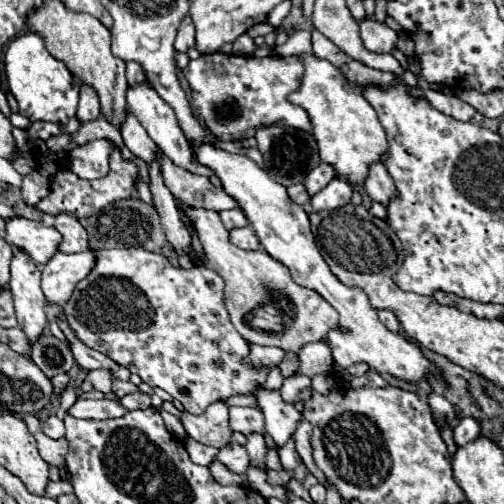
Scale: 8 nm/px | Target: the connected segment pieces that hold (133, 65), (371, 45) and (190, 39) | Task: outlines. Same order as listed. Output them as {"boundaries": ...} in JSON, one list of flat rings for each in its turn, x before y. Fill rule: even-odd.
{"boundaries":[[[129,61,129,63,127,63,127,81,129,81,129,85,141,83,143,79,145,79,143,67,141,67,137,61]],[[365,17,359,21,359,31,361,31,361,39,363,45,369,51,375,53,391,53,397,41,397,33,393,29,389,29,385,23,377,21,375,17]],[[187,15,183,23,179,25,177,39,175,39,175,51,187,51,189,47,195,47,195,25,193,25,193,19]]]}

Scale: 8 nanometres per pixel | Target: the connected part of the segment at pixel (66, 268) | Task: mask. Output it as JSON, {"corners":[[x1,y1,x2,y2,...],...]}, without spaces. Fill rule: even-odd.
{"corners":[[93,249,81,253,59,253,43,267,43,293,49,303,65,303,79,281,83,281,97,263]]}

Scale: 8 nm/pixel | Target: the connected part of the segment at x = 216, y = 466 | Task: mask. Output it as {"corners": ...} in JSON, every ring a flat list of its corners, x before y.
{"corners":[[219,461,211,463,209,469,211,469,211,475,215,477,215,481,221,483,221,485,235,485,235,487,239,487,239,485,245,483,245,475,239,475,239,473,229,471,229,469,227,469,223,463,219,463]]}

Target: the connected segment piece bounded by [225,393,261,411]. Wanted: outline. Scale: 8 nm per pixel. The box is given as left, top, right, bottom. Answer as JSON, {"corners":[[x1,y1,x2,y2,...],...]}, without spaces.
{"corners":[[235,395,235,397,231,397,231,399,227,399,225,401,227,405,241,405,241,407,253,407,253,409,259,409,261,411,261,407,259,407,259,403,257,403,257,397,255,395]]}

